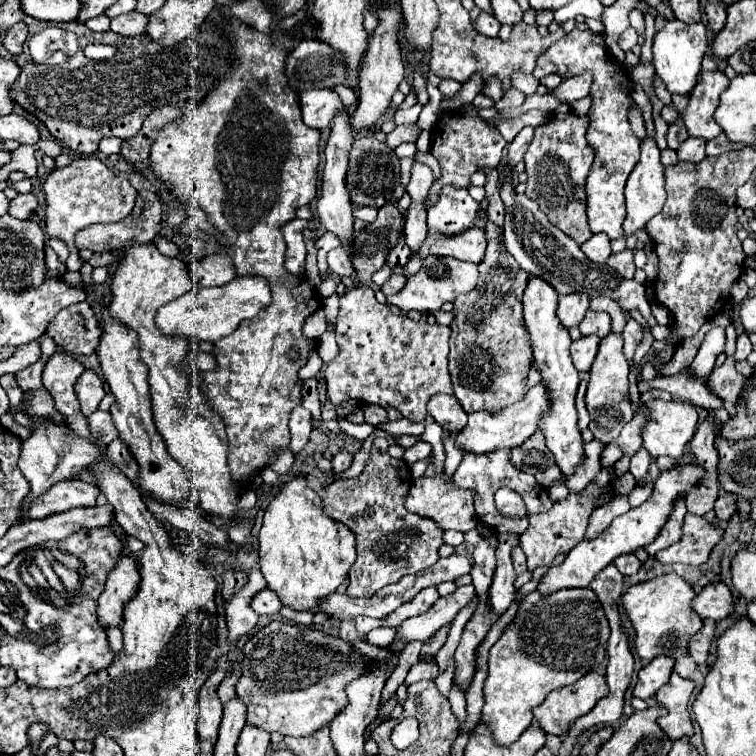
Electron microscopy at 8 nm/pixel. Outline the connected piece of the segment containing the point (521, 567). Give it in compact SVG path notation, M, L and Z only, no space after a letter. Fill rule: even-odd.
M516 547L516 549L512 551L512 561L514 561L514 571L516 571L516 575L528 571L528 567L526 567L526 557L524 557L524 553L522 553L520 547Z

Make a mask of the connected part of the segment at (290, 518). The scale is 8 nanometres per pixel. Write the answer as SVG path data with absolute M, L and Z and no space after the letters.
M292 475L292 479L284 483L282 489L276 493L264 513L264 523L258 539L260 569L264 579L268 581L268 587L278 593L284 605L298 611L316 611L316 601L336 591L336 587L346 579L346 573L356 559L356 535L346 525L340 525L340 521L332 521L328 515L324 515L320 495L312 493L304 475Z

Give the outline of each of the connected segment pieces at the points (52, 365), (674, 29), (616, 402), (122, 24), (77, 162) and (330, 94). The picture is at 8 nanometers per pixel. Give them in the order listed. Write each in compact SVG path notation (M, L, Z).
M56 351L44 365L42 383L54 397L56 409L68 419L68 427L82 437L90 437L86 417L80 413L80 405L74 393L74 383L84 371L84 365L64 351Z
M668 21L664 29L660 29L654 35L654 67L658 77L664 81L666 89L672 95L690 95L690 91L696 85L700 67L702 67L702 57L708 51L708 37L706 37L706 27L702 23L686 25L682 21Z
M608 333L608 337L604 337L600 341L600 349L598 355L592 363L590 369L590 381L588 381L588 391L586 391L586 407L590 413L590 431L594 433L596 439L600 439L602 443L610 443L614 441L622 427L634 417L632 405L630 405L630 393L628 393L628 361L622 353L622 333Z
M132 11L132 13L124 13L124 15L116 17L116 19L112 19L110 29L114 33L126 35L126 37L134 37L134 35L142 35L146 25L148 25L148 15Z
M80 157L74 159L64 169L54 169L48 173L44 181L46 191L46 225L45 233L48 237L60 237L68 243L70 257L66 261L68 271L80 271L82 259L74 245L74 237L82 227L97 223L116 223L130 215L136 201L136 191L128 183L126 177L114 175L100 159L96 157Z
M330 89L320 91L302 91L300 93L300 107L302 107L302 119L312 129L328 129L336 113L344 109L338 95Z

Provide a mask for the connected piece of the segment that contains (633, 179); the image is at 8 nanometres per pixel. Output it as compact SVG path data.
M646 135L642 139L642 145L640 145L640 159L634 167L634 171L630 173L628 177L628 183L626 183L626 209L628 209L628 215L626 215L626 221L624 221L624 231L626 235L630 233L636 233L638 229L642 229L656 213L660 213L660 209L664 207L664 201L666 201L666 189L664 189L664 165L660 163L660 149L656 145L656 141Z

